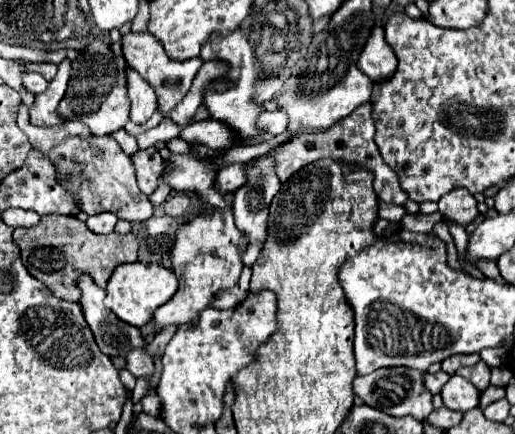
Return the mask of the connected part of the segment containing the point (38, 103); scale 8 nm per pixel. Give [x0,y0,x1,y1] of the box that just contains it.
[29,59,71,125]

